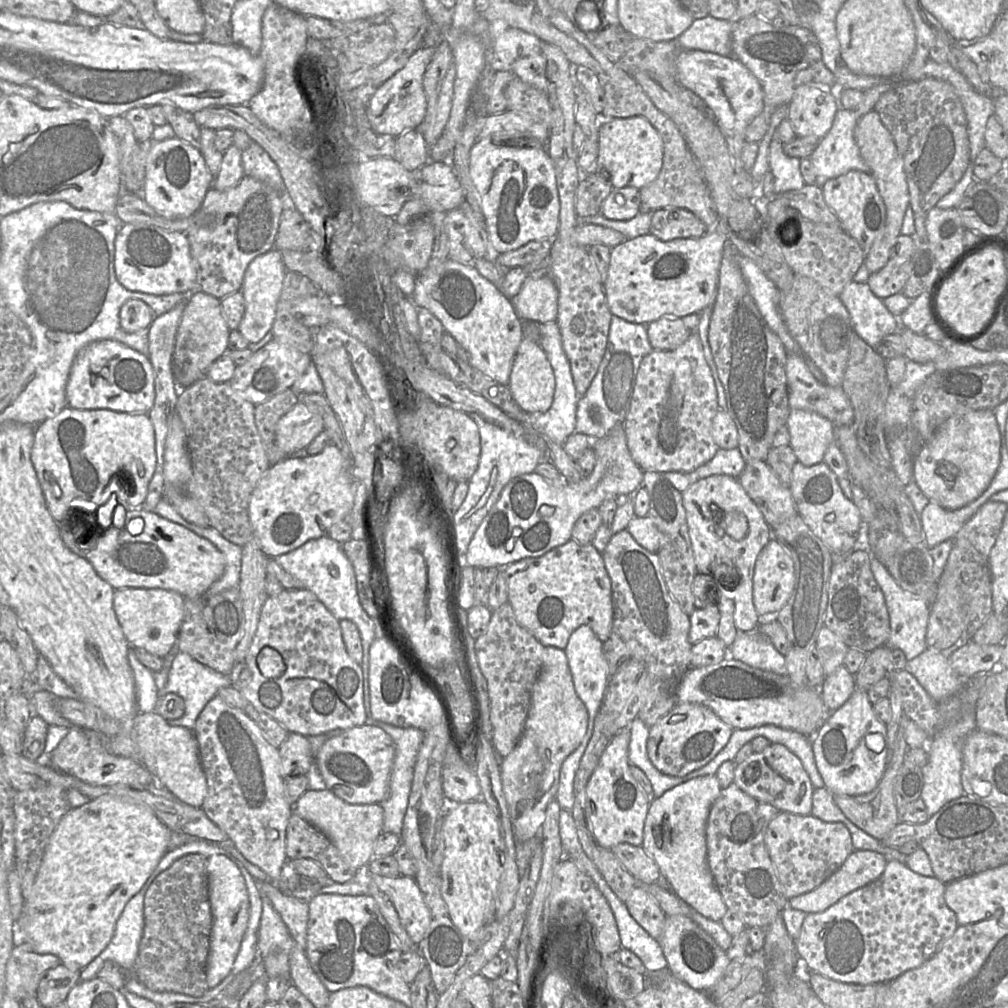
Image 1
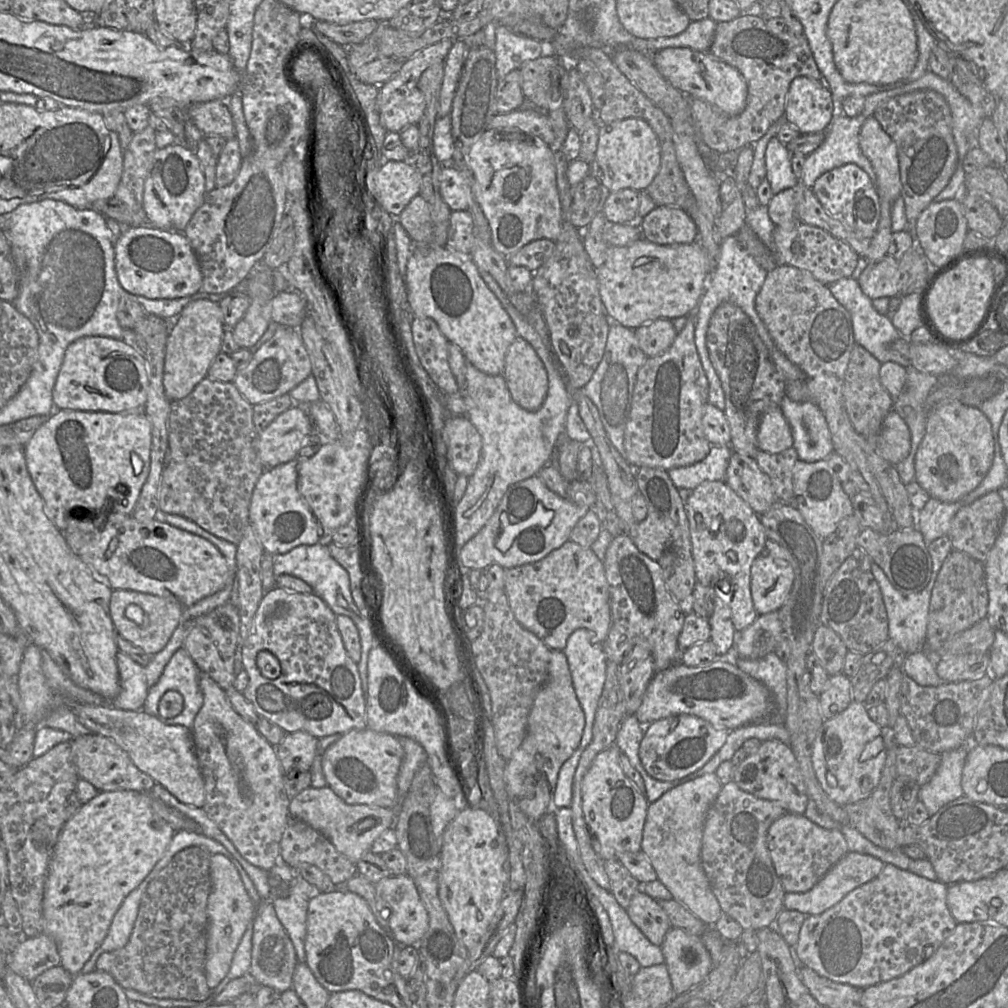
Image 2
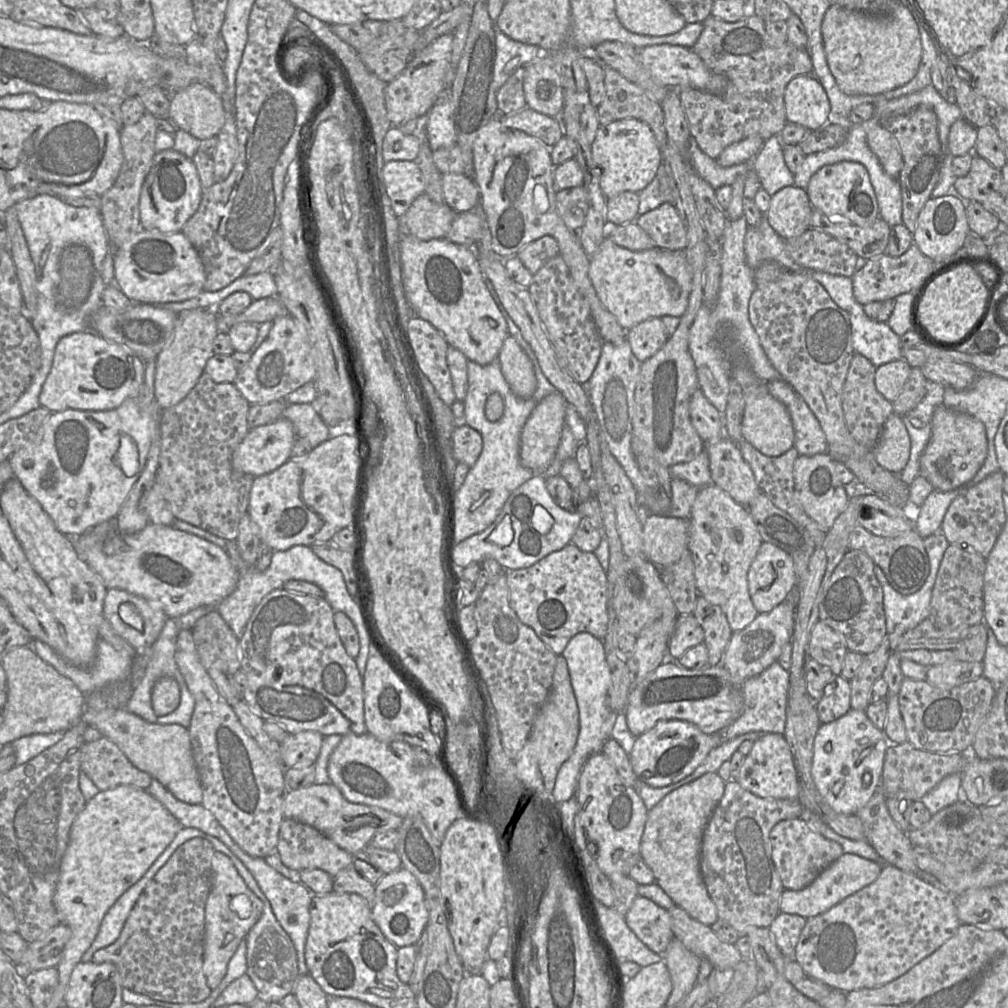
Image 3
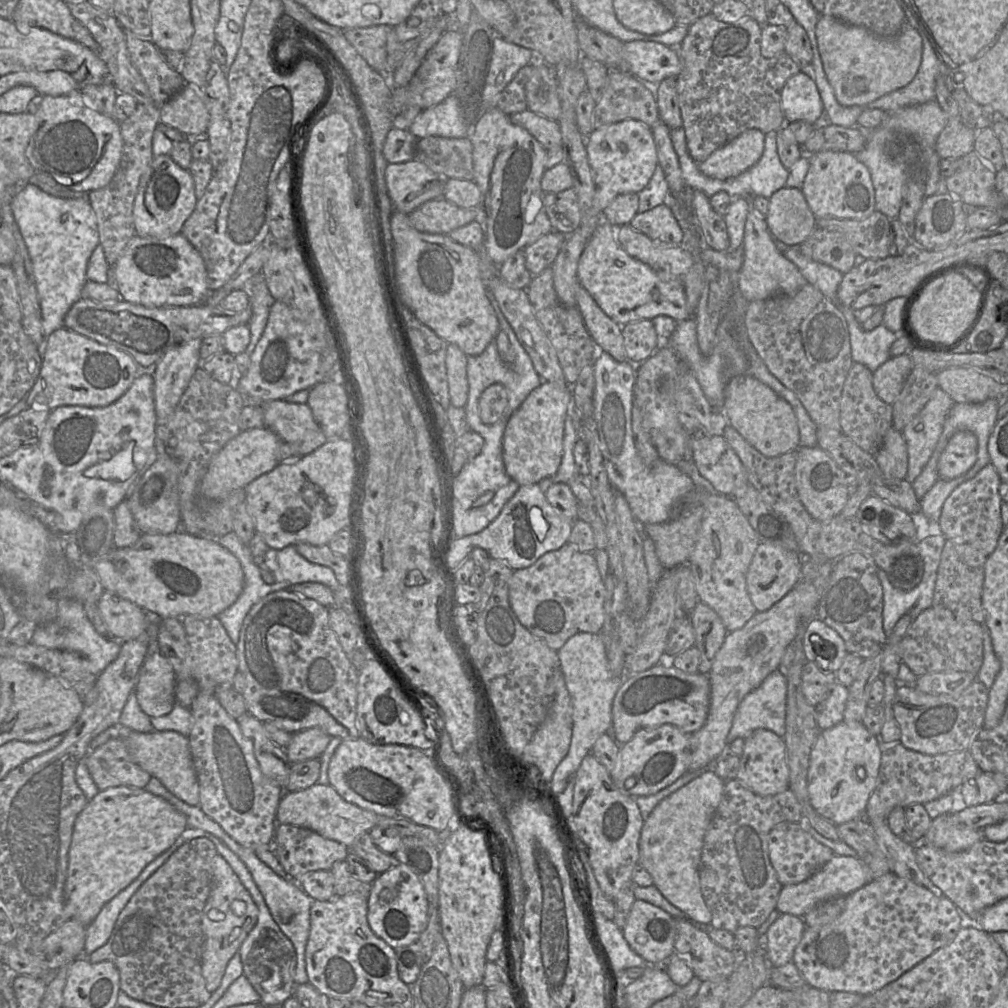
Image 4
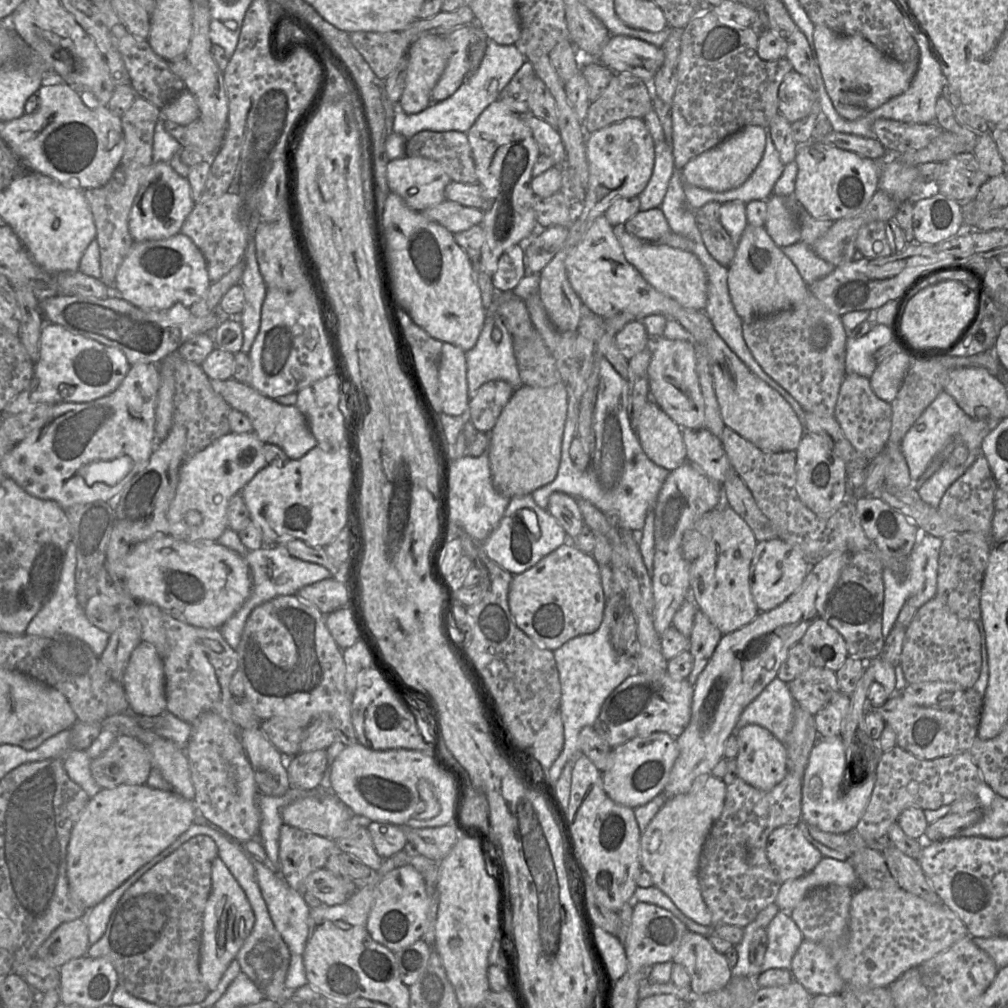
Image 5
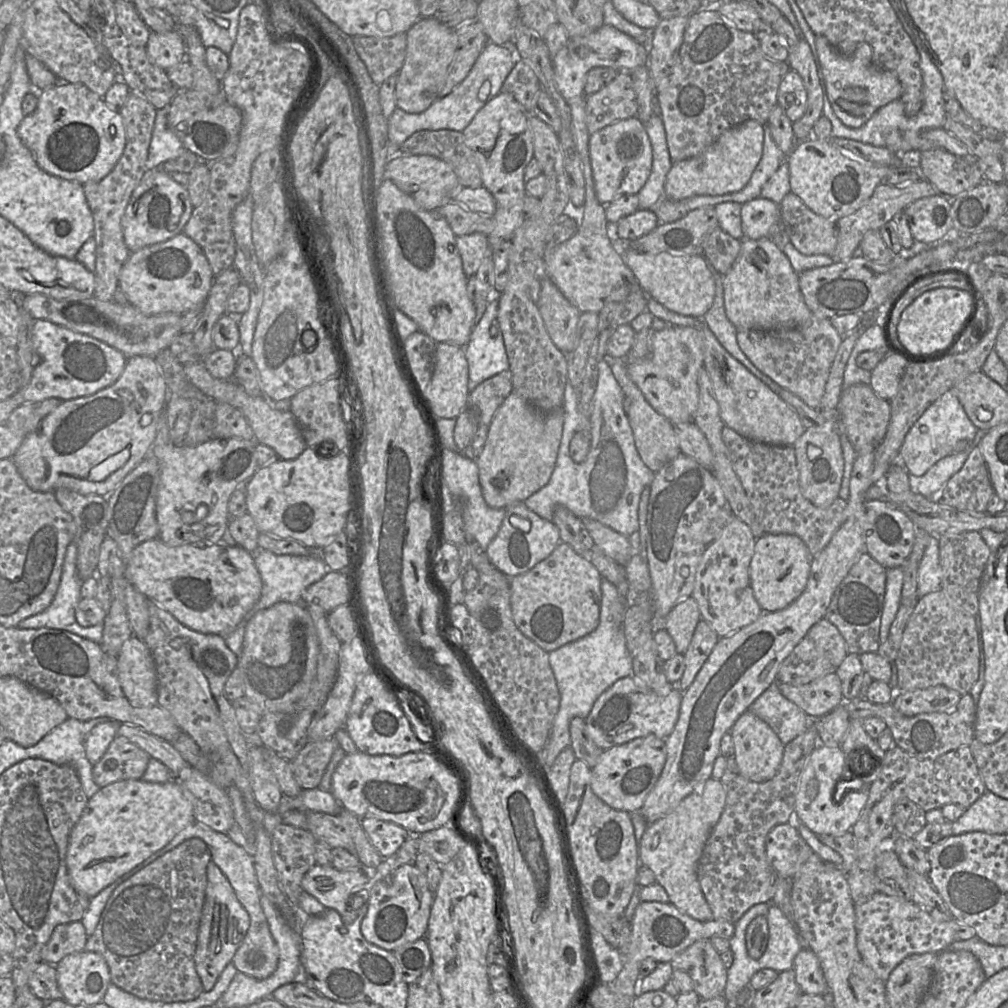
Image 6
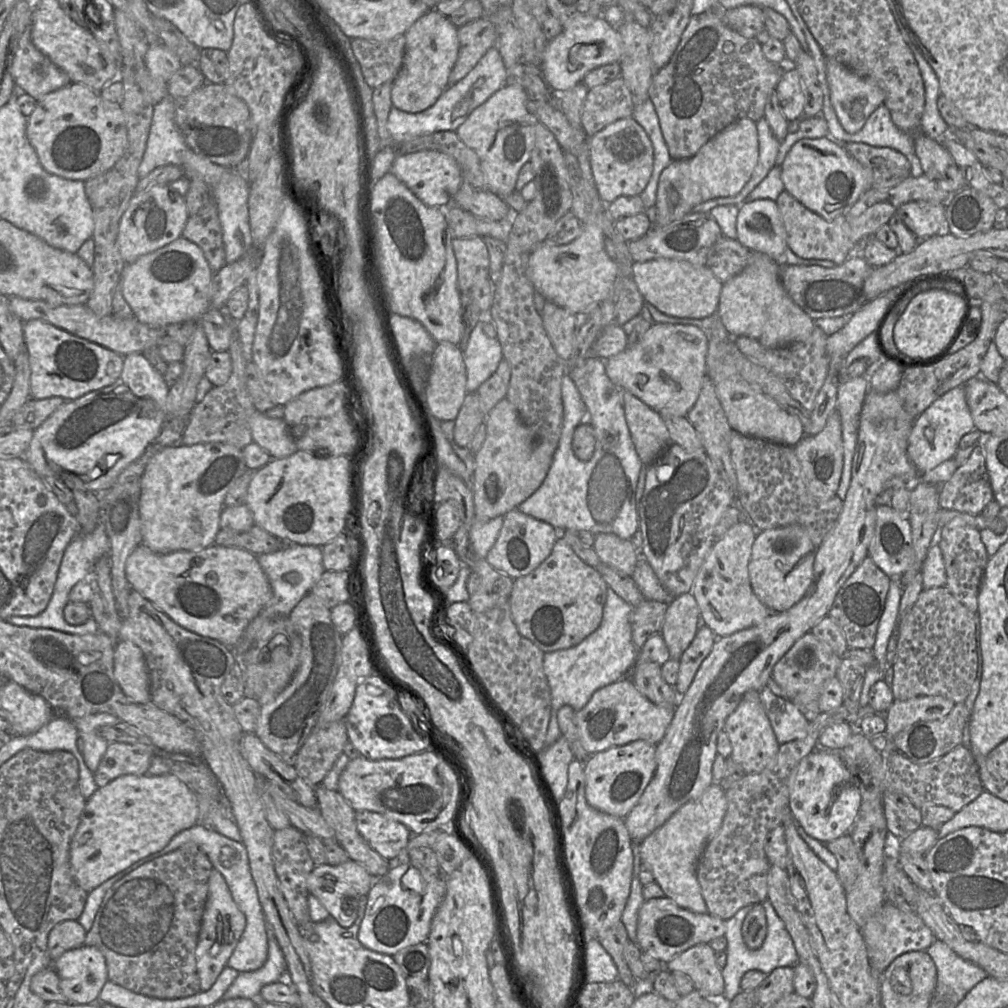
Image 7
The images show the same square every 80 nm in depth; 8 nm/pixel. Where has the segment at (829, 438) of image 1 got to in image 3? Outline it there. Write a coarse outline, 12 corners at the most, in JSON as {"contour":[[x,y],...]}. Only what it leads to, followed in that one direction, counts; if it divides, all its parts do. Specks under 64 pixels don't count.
{"contour":[[784,380],[766,383],[787,409],[799,455],[826,453],[819,421]]}

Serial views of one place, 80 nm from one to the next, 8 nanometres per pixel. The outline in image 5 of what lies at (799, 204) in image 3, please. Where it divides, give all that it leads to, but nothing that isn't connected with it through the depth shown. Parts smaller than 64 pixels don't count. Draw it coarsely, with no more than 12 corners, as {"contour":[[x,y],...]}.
{"contour":[[772,194],[765,229],[780,248],[800,241],[792,196]]}

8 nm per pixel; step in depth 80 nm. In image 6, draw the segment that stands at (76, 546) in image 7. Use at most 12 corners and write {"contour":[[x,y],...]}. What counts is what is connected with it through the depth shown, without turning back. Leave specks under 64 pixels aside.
{"contour":[[77,548],[66,549],[61,579],[44,611],[18,628],[66,630],[101,644],[103,625],[75,618],[82,599]]}

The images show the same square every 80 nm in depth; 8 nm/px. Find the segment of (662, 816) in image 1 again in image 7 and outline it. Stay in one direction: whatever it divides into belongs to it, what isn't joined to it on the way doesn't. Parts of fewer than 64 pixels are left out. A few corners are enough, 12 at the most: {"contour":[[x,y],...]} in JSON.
{"contour":[[713,782],[640,843],[665,896],[708,912],[697,879],[721,828],[726,792]]}

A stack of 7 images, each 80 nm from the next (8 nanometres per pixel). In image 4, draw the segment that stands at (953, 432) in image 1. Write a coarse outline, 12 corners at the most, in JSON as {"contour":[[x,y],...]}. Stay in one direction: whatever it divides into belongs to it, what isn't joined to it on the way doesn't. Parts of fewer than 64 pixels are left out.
{"contour":[[959,431],[938,462],[938,477],[967,473],[978,457],[978,439]]}

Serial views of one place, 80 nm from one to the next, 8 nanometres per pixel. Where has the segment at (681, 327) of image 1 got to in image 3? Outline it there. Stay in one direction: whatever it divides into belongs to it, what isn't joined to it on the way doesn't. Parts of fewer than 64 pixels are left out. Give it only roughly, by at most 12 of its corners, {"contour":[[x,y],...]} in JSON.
{"contour":[[660,318],[626,332],[640,362],[652,357],[669,337]]}

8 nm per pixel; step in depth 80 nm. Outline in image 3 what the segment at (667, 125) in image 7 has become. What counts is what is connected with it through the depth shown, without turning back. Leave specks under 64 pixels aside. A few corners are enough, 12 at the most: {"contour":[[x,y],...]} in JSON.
{"contour":[[713,16],[692,50],[724,94],[678,88],[691,136],[716,159],[779,135],[807,48],[766,21]]}

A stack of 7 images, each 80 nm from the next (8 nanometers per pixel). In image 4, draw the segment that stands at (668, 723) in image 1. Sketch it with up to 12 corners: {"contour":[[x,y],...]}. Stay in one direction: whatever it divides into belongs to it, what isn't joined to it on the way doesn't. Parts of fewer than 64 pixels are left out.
{"contour":[[642,728],[609,773],[624,794],[653,795],[689,771],[690,734]]}

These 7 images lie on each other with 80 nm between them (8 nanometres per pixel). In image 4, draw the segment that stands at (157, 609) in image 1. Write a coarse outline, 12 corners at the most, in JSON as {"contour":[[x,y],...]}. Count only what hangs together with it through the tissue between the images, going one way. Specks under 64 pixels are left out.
{"contour":[[109,591],[97,607],[113,639],[139,638],[152,618]]}

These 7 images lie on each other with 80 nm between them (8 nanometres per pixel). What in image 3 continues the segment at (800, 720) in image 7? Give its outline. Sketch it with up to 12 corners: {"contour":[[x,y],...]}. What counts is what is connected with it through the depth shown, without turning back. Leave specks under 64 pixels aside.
{"contour":[[776,661],[745,680],[723,741],[783,734],[789,672]]}

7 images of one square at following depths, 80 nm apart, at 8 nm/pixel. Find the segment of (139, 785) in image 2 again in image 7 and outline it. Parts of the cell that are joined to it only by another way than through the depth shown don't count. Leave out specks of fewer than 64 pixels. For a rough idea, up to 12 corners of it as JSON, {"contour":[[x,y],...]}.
{"contour":[[109,743],[94,773],[98,788],[146,775],[154,746]]}

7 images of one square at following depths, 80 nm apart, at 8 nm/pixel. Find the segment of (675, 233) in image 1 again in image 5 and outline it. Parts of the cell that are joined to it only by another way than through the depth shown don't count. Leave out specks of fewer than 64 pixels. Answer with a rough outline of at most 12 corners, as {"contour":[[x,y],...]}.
{"contour":[[660,207],[639,211],[623,229],[644,241],[670,231]]}

